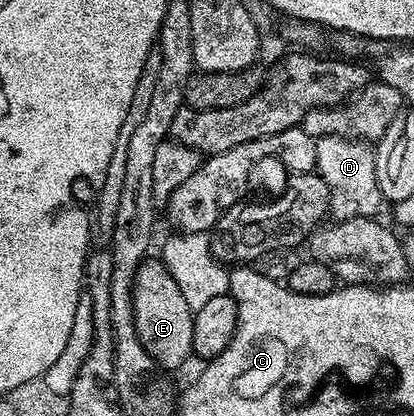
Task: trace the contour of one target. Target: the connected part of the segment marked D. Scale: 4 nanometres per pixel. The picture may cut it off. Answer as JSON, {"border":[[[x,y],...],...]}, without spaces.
{"border":[[[337,135],[320,137],[316,140],[315,146],[315,172],[321,179],[325,179],[325,187],[329,187],[330,216],[335,221],[348,221],[354,217],[374,218],[378,214],[375,212],[385,205],[375,174],[374,148],[368,142]]]}

